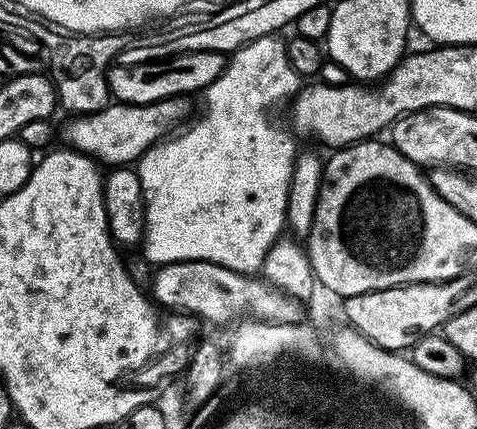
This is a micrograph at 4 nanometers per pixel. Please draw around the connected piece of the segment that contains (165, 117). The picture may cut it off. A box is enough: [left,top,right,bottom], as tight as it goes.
[62,96,193,166]

